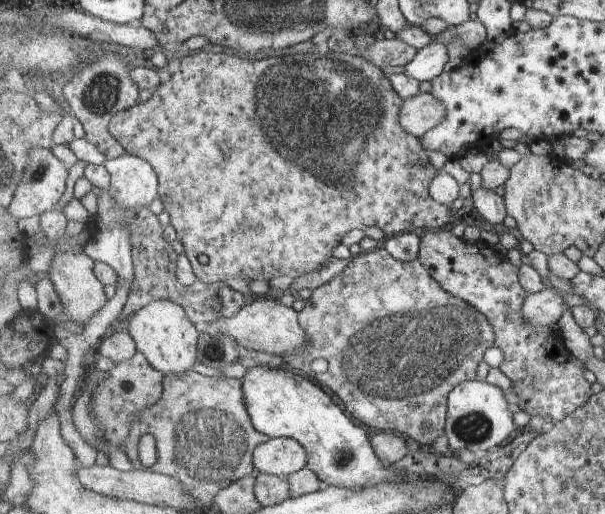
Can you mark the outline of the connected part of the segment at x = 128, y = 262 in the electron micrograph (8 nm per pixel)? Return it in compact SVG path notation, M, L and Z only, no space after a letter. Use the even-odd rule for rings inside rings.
M118 223L114 228L99 231L82 250L92 260L108 263L114 268L119 280L129 284L134 281L130 228L130 225Z

